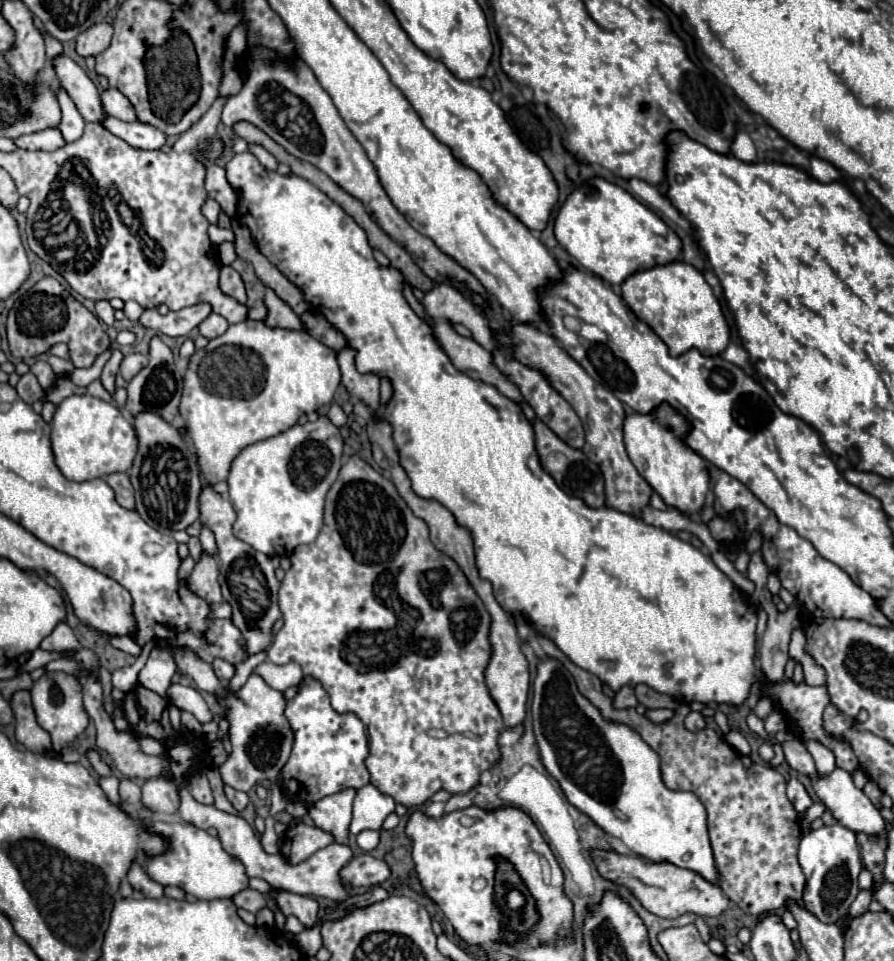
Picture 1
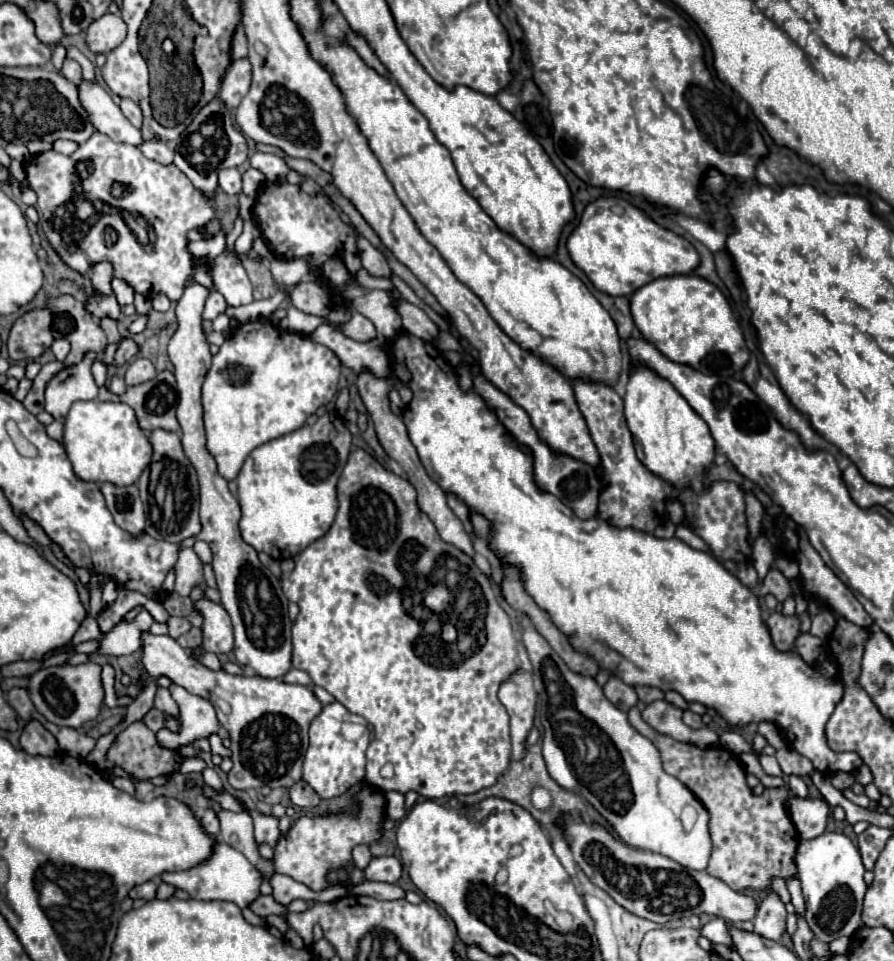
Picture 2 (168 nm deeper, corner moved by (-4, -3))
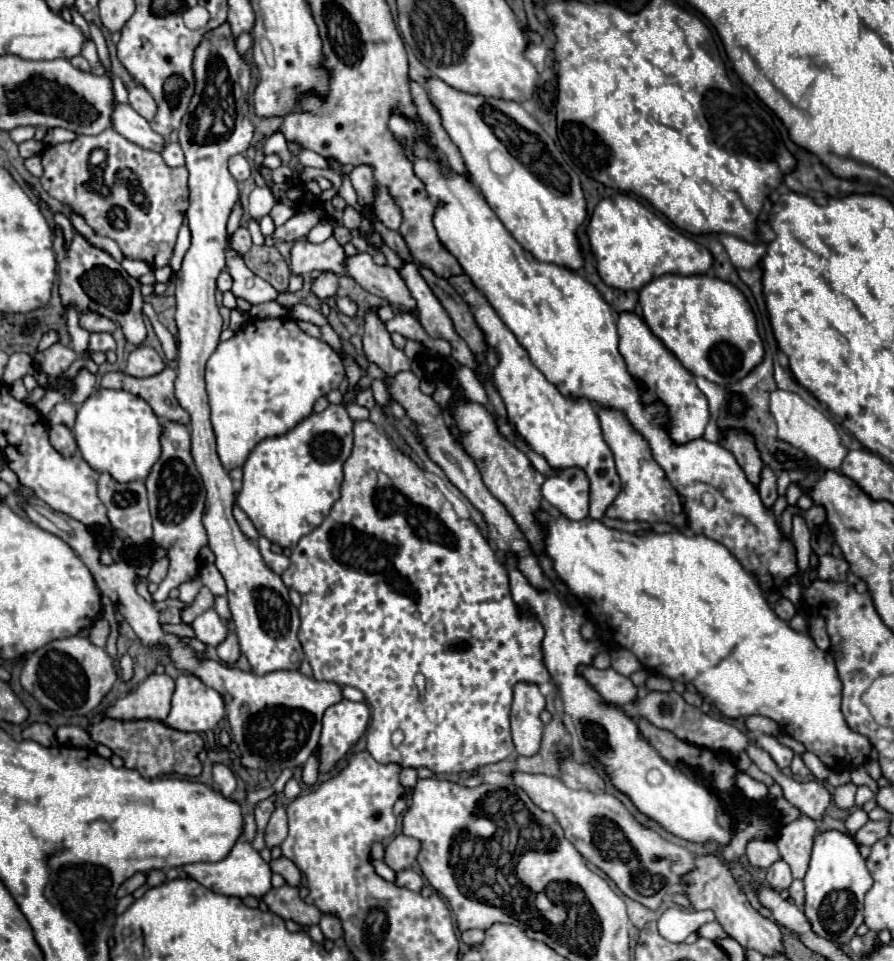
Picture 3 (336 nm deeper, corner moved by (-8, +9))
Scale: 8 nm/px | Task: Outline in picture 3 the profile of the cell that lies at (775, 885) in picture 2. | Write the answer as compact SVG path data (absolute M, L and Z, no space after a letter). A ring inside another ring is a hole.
M751 840L747 844L747 858L755 868L769 868L773 862L781 860L781 854L773 840Z

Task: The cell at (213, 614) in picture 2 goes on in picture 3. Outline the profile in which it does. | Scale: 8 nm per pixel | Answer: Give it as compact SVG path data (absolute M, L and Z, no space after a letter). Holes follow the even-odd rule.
M235 630L227 632L227 638L217 646L217 654L225 664L233 664L239 658L239 640Z

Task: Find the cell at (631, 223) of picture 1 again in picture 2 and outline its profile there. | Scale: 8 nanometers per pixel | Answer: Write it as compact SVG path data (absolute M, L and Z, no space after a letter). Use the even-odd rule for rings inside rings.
M599 198L591 202L585 208L579 226L569 236L567 250L575 266L587 274L593 286L609 296L631 296L637 288L645 286L649 280L655 280L657 276L691 274L699 266L699 254L685 238L659 226L645 212L641 212L639 208L635 208L631 202L623 198Z

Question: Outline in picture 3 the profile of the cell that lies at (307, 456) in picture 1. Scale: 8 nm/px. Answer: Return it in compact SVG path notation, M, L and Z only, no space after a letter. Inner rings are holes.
M329 404L323 412L307 416L293 430L261 440L249 454L243 466L243 488L237 496L237 506L249 516L253 526L261 536L281 548L293 548L297 542L313 532L323 518L329 514L331 506L339 498L339 486L343 484L343 464L353 448L353 420L347 408L341 404Z

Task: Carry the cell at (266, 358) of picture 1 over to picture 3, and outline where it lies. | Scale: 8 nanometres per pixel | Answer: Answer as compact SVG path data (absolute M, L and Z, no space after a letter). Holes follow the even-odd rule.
M253 318L235 332L227 342L219 342L217 350L207 360L205 380L211 406L211 424L217 436L217 454L225 470L243 466L257 442L269 436L285 434L311 414L317 398L339 388L345 378L345 368L339 354L321 338L305 334L291 318Z

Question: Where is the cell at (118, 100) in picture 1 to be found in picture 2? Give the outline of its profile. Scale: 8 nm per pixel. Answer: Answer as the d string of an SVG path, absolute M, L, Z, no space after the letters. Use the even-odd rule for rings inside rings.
M123 98L123 100L121 100L121 112L127 116L127 120L129 120L133 126L141 128L143 114L141 114L141 108L139 108L139 106L137 106L133 100L129 100L129 98Z

